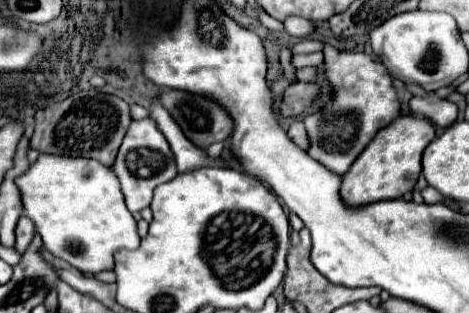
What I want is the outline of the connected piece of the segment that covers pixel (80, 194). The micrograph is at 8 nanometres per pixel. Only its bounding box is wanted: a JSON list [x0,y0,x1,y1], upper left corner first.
[16,155,140,273]

